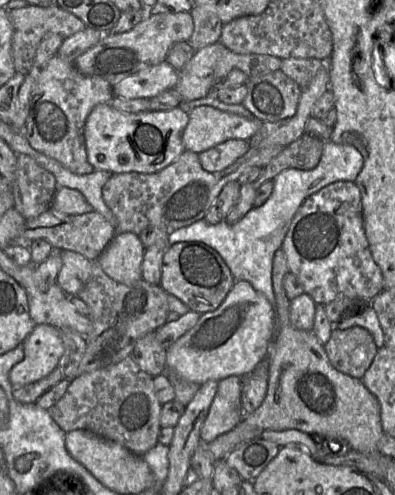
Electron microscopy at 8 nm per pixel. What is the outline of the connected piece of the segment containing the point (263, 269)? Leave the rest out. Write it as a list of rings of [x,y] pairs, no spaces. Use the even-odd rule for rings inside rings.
[[[327,141],[324,143],[320,162],[314,169],[290,168],[279,173],[272,180],[273,191],[267,201],[260,207],[253,207],[238,222],[228,224],[224,220],[213,225],[201,219],[170,231],[167,242],[169,246],[179,242],[201,242],[212,247],[220,254],[236,281],[247,281],[264,294],[276,313],[277,302],[272,283],[273,258],[281,248],[295,214],[308,197],[322,188],[338,181],[355,182],[363,163],[363,156],[355,147]]]

